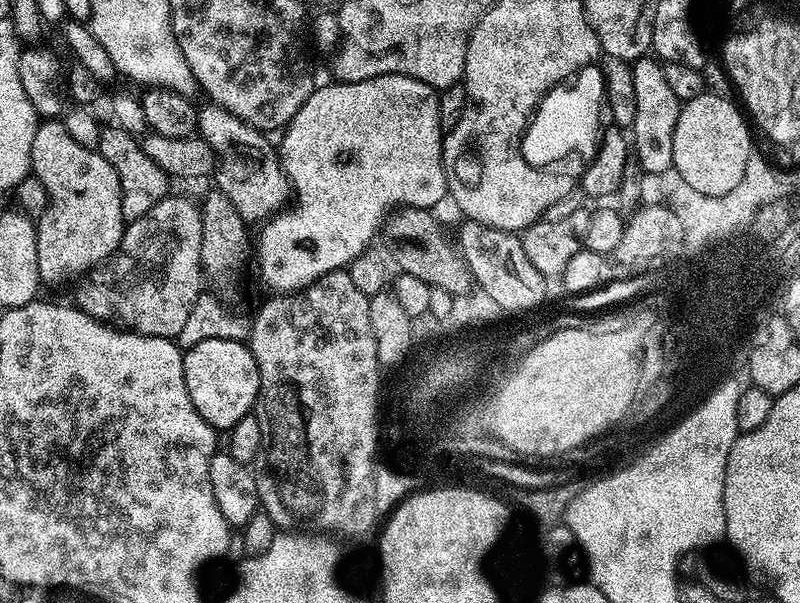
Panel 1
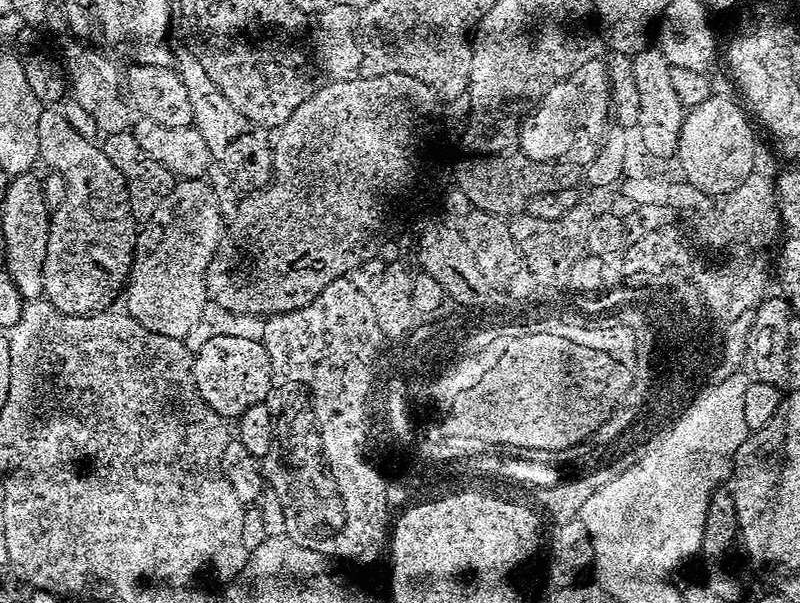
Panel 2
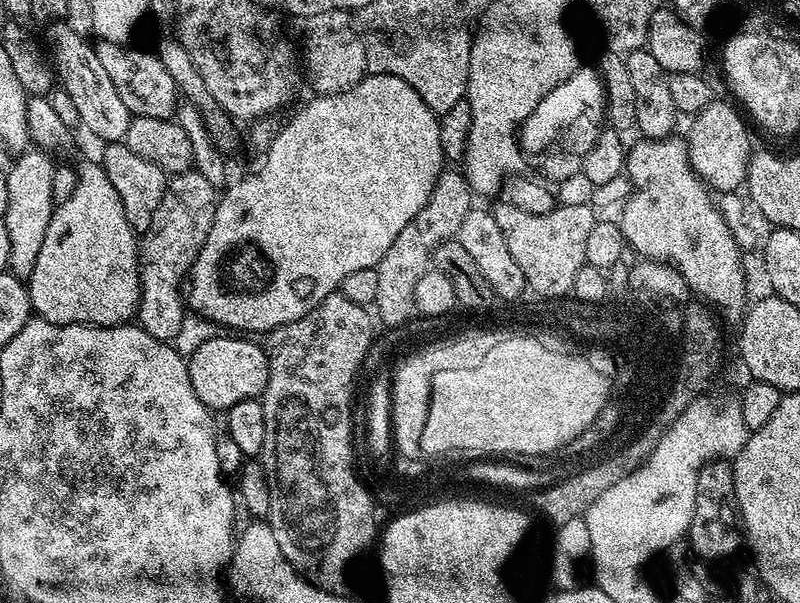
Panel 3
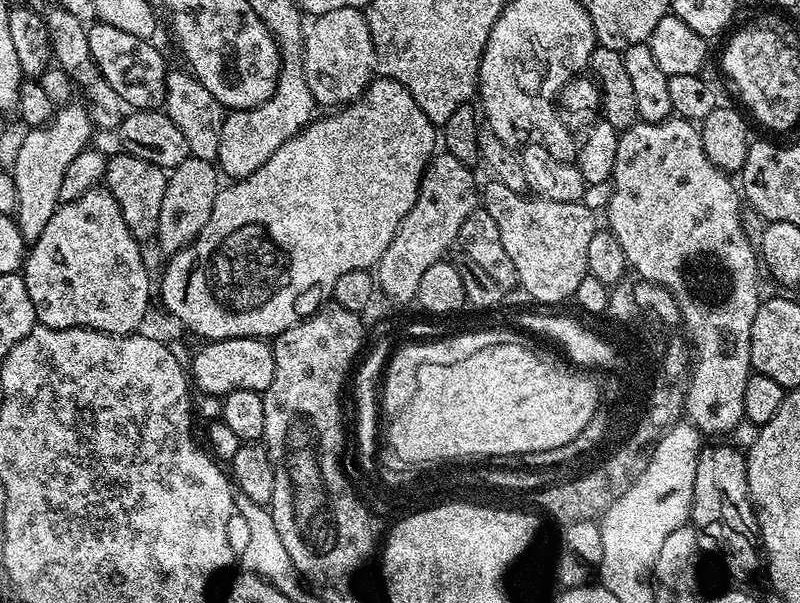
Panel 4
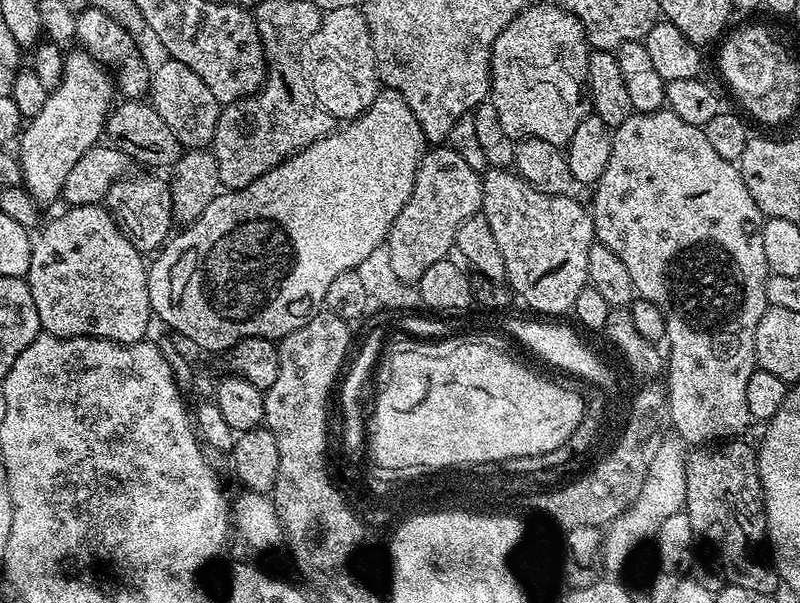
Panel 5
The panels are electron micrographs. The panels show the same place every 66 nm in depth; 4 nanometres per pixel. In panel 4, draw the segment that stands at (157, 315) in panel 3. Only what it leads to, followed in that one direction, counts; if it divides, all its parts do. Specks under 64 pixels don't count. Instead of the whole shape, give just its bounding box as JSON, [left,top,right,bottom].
[154,155,222,254]

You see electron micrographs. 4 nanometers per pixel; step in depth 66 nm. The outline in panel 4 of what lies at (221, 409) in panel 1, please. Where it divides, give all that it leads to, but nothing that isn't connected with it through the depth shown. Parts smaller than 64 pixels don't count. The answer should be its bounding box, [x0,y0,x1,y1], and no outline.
[190,336,274,398]

